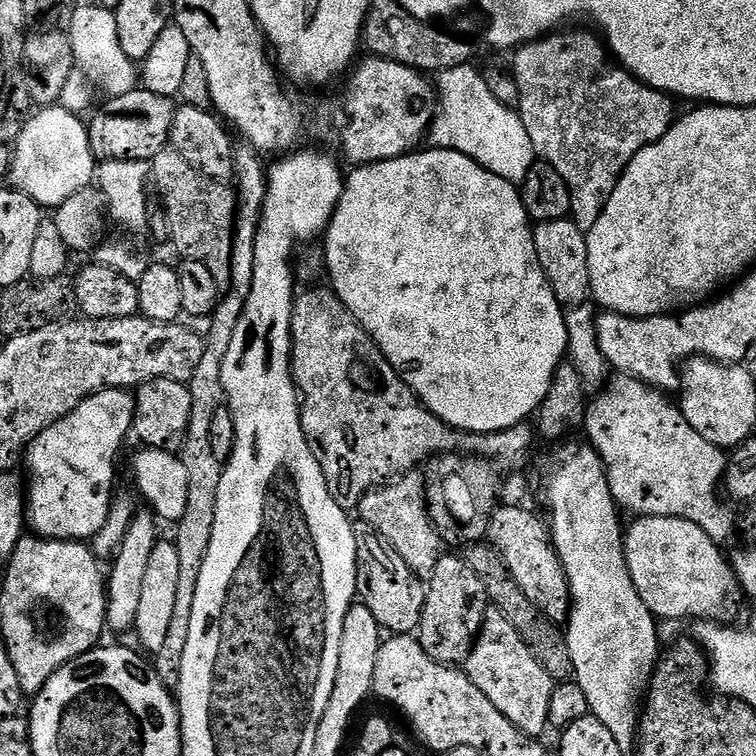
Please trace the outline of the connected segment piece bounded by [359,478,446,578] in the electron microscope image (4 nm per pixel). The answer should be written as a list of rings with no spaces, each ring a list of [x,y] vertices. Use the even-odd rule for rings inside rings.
[[[404,478],[393,483],[387,490],[373,490],[359,501],[360,512],[369,524],[383,539],[388,540],[406,558],[412,571],[421,578],[430,578],[438,566],[440,557],[445,555],[444,540],[438,529],[432,525],[430,515],[430,496],[425,485],[413,478]],[[388,491],[389,492],[384,492]],[[377,528],[377,529],[376,529]]]

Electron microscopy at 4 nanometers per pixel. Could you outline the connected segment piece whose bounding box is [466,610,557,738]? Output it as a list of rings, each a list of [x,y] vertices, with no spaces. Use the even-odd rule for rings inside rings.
[[[499,610],[489,611],[488,617],[484,620],[484,629],[472,647],[472,652],[466,661],[466,673],[473,680],[475,686],[490,698],[494,706],[498,708],[525,734],[533,737],[543,737],[544,731],[549,731],[550,725],[548,715],[550,714],[550,700],[556,690],[557,681],[552,679],[550,673],[543,668],[539,657],[531,651],[527,642],[520,636],[518,629],[508,621]]]

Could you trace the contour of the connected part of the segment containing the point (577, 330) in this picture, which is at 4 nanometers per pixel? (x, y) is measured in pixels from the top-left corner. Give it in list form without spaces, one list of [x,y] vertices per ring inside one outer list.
[[[592,302],[581,304],[578,307],[568,308],[565,311],[567,322],[569,365],[572,364],[577,376],[580,378],[581,386],[567,386],[562,380],[553,381],[544,403],[538,410],[540,416],[540,430],[548,438],[563,439],[570,430],[581,429],[586,419],[586,410],[589,392],[601,391],[606,384],[608,363],[601,354],[601,348],[597,338],[597,318],[599,307]]]

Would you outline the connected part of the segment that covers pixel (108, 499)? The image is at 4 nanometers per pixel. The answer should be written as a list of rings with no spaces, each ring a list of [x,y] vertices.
[[[105,388],[102,392],[95,392],[93,396],[87,396],[82,403],[77,406],[68,416],[62,417],[56,424],[50,425],[38,439],[33,440],[26,449],[26,464],[28,460],[28,476],[26,480],[26,520],[30,525],[31,531],[37,537],[49,540],[74,540],[77,542],[91,541],[91,536],[96,536],[100,531],[107,529],[108,516],[113,511],[114,495],[112,496],[112,483],[116,480],[116,455],[120,452],[120,447],[124,444],[128,432],[133,431],[136,422],[136,398],[131,391],[122,388]]]

